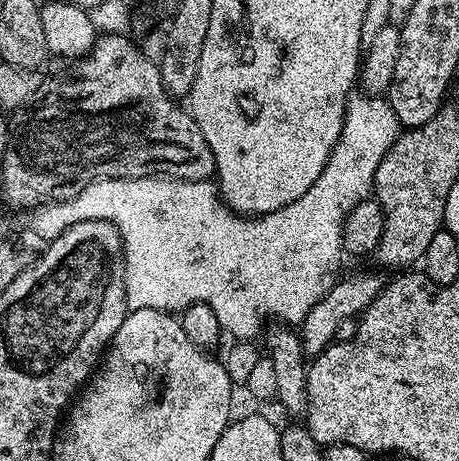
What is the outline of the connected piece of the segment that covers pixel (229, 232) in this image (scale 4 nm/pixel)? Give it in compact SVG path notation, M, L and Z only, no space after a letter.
M354 91L349 94L349 101L345 104L345 122L343 131L315 183L295 199L295 203L287 203L287 207L279 207L279 211L264 213L262 217L246 217L242 214L233 212L224 201L221 200L221 194L212 180L208 181L184 181L178 177L162 177L154 175L152 177L128 177L127 179L103 179L102 181L93 181L90 185L80 189L75 196L70 197L68 201L58 201L52 205L42 205L32 214L33 221L31 227L45 242L54 241L67 227L75 227L75 223L80 221L110 221L116 227L121 236L121 244L125 255L125 304L130 310L134 309L160 309L162 314L177 315L187 307L195 303L203 303L215 311L215 319L219 319L222 330L226 334L230 333L230 338L239 341L253 341L256 333L260 334L266 328L265 320L268 317L278 317L278 322L284 323L289 327L300 326L301 321L315 303L333 286L335 278L338 276L337 268L341 265L343 258L343 223L347 215L359 203L370 200L373 193L373 180L375 171L379 171L379 163L383 163L383 155L396 142L399 136L399 122L395 111L390 107L388 100L384 96L369 96L364 91Z

